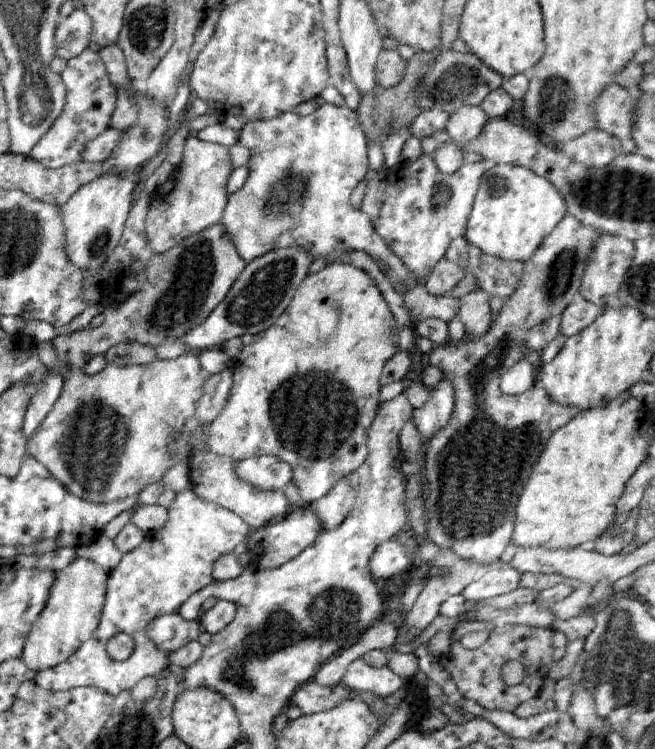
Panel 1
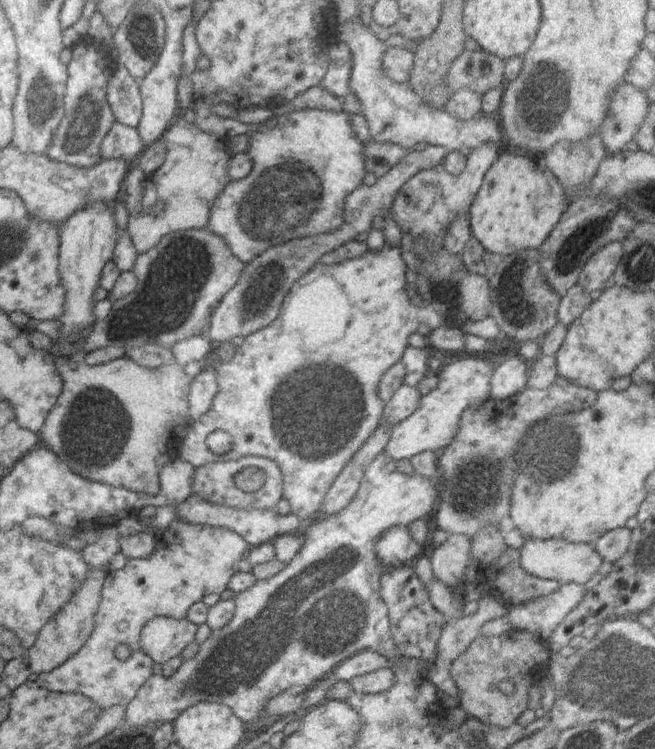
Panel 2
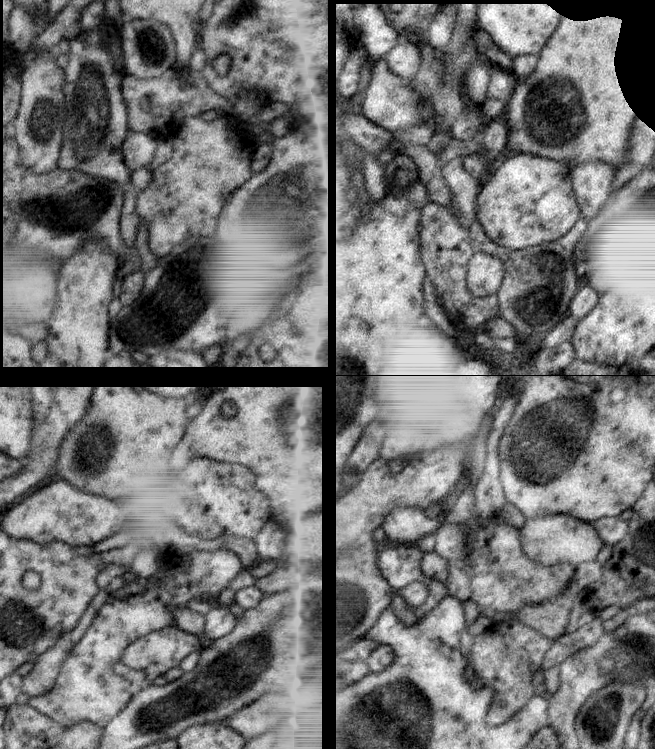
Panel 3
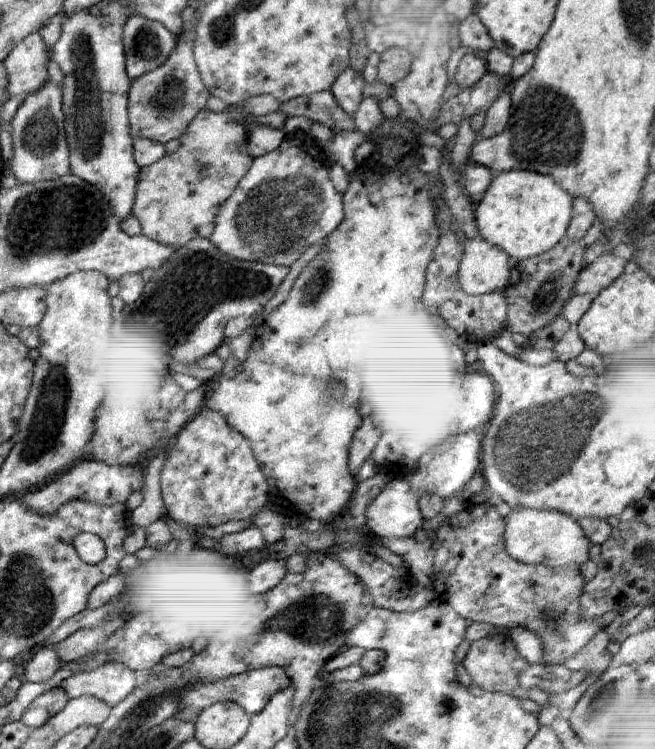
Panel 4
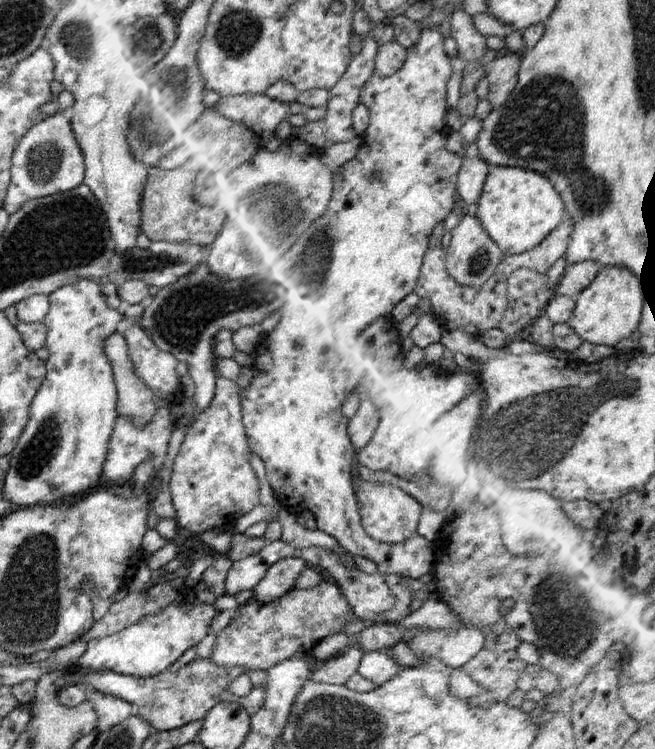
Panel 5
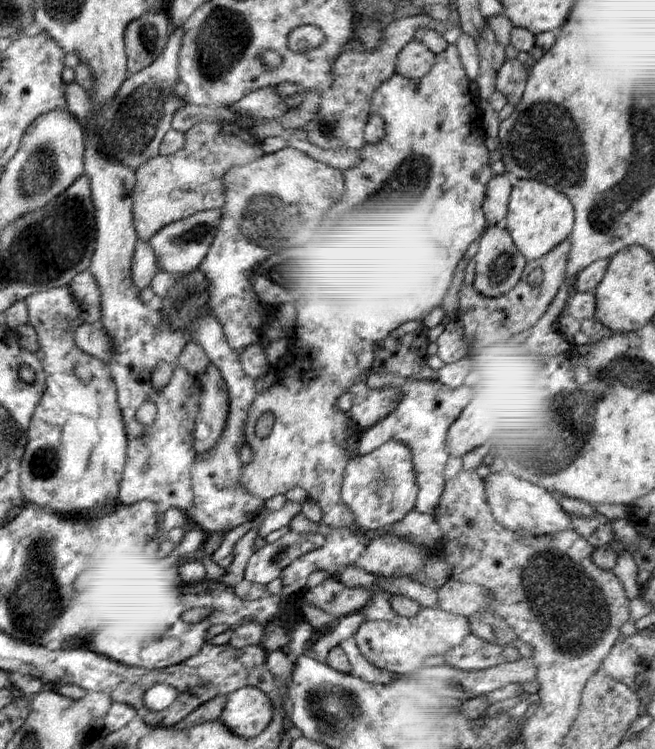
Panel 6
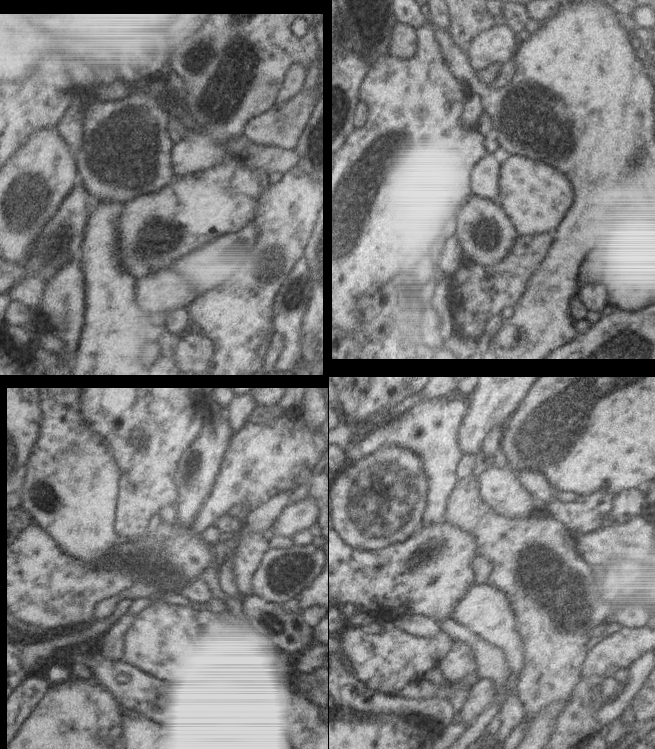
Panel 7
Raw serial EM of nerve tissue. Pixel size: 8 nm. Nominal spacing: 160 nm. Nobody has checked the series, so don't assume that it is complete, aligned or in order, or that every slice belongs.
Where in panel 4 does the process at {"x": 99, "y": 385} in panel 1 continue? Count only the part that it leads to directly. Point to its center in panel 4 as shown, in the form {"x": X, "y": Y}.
{"x": 130, "y": 422}

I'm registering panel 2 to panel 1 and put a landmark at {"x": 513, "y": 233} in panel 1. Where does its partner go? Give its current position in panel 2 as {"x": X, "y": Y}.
{"x": 509, "y": 232}

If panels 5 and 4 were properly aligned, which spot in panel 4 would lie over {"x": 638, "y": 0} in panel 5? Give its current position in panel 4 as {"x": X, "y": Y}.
{"x": 632, "y": 23}

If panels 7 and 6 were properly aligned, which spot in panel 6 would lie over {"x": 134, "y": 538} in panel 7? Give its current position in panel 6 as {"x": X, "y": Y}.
{"x": 140, "y": 525}

